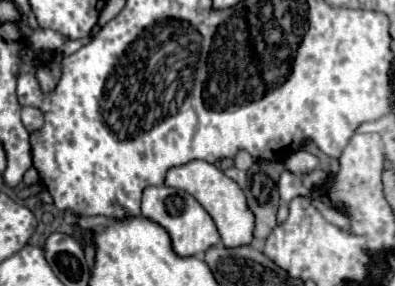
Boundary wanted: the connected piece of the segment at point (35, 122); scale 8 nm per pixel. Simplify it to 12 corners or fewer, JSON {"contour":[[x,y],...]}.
{"contour":[[23,107],[21,119],[27,131],[43,125],[41,111]]}

